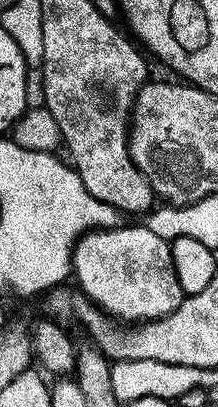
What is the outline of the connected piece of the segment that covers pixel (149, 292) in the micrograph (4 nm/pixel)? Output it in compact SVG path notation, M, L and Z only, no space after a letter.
M147 224L140 226L117 225L115 228L93 228L80 235L72 248L72 274L80 285L85 299L105 315L117 314L124 324L139 324L153 318L162 318L180 307L186 295L178 284L169 239L154 236Z

